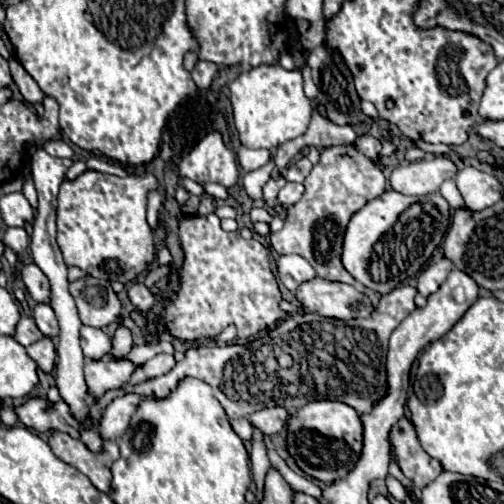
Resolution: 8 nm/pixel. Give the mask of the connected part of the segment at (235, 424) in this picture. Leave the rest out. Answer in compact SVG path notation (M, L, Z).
M240 418L240 420L230 420L234 432L242 438L242 440L252 440L252 424L248 418Z

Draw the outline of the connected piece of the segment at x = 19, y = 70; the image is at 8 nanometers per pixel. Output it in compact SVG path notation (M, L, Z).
M10 58L10 72L14 78L14 84L18 86L18 90L22 92L24 100L34 104L34 102L42 102L44 92L40 90L40 86L36 84L36 80L22 68L22 64L16 58Z

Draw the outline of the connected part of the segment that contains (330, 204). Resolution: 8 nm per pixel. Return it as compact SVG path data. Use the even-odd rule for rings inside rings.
M332 146L320 154L320 162L304 180L304 188L302 198L288 206L284 228L270 234L274 250L278 254L298 254L306 258L324 280L356 284L340 260L342 238L352 214L384 192L386 178L382 170L354 146Z

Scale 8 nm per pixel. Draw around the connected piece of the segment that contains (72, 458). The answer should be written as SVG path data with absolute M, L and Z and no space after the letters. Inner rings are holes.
M52 432L48 436L48 444L62 462L66 462L66 464L78 468L82 474L86 474L100 492L110 490L110 480L112 480L110 466L116 460L116 456L120 456L118 444L114 440L105 441L102 452L92 452L86 448L86 444L82 440L74 440L62 432Z

